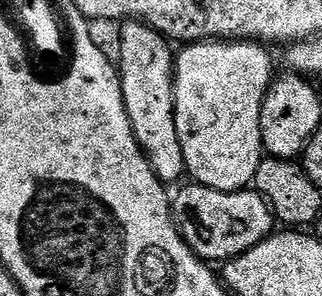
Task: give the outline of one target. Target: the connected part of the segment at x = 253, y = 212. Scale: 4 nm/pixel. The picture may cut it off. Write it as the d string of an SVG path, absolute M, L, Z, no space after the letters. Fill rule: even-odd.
M188 182L180 193L170 200L170 215L185 242L194 254L205 262L220 260L227 262L246 254L258 242L262 242L274 231L272 207L255 190L243 192L219 192L204 188L201 184Z

